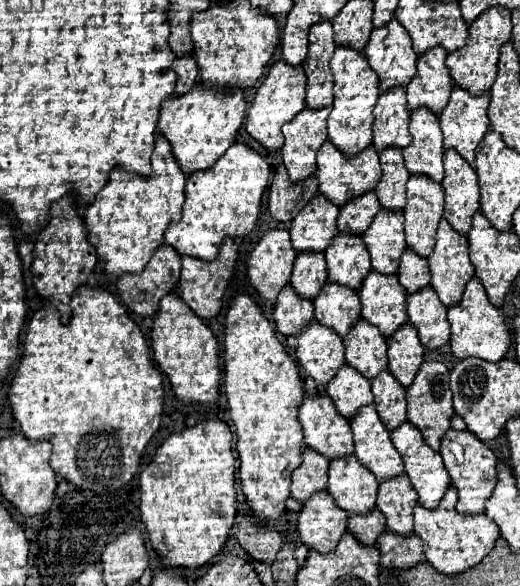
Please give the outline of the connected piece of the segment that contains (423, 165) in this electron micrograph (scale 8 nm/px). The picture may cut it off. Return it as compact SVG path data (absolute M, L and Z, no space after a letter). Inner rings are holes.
M418 108L410 116L412 144L402 152L406 170L412 176L428 176L434 182L442 182L444 148L442 130L438 118L426 108Z

